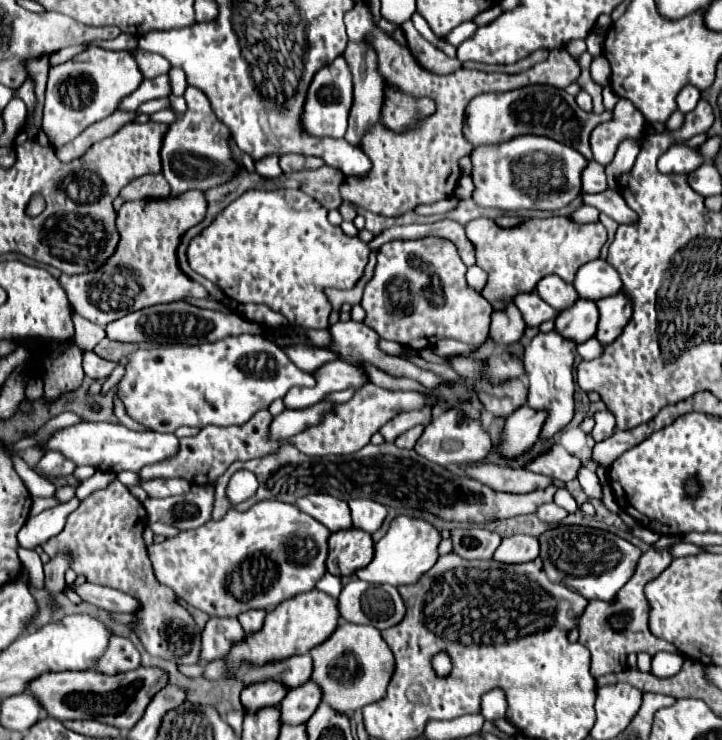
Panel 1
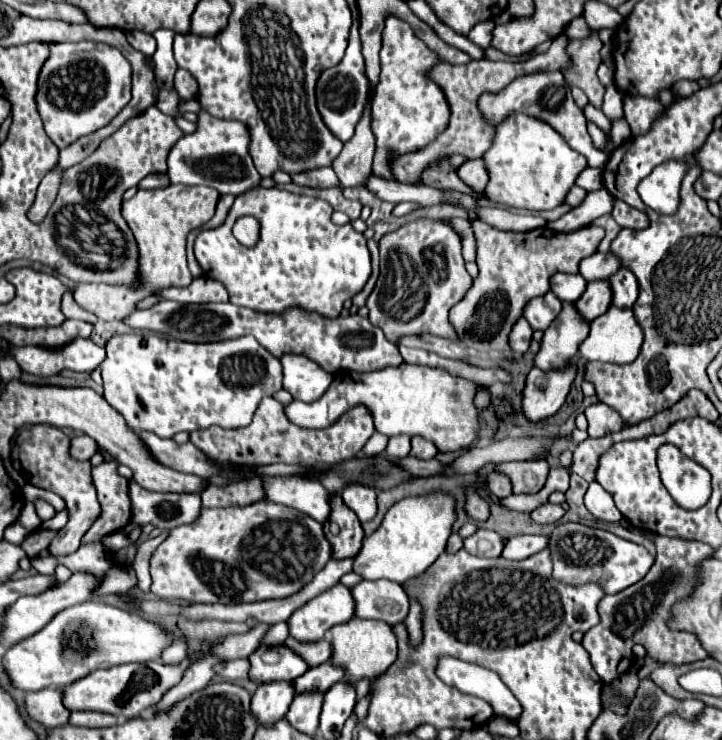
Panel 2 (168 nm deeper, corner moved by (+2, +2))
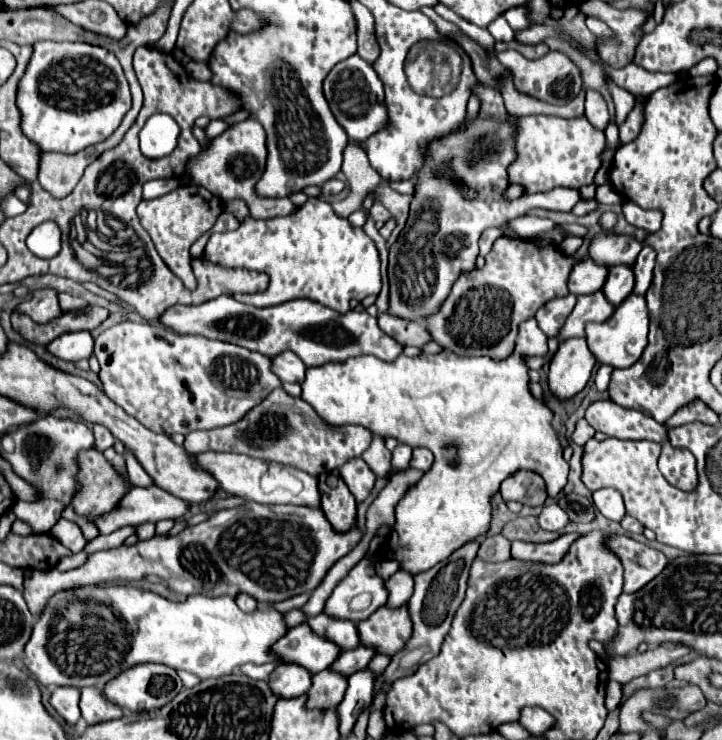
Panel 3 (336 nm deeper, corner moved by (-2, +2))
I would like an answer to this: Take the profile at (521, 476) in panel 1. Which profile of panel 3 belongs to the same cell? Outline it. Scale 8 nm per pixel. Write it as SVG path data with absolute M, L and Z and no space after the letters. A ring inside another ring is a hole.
M374 436L370 448L362 454L362 460L370 466L370 470L380 476L380 478L392 478L394 474L398 474L396 470L392 470L392 460L390 460L390 452L386 450L382 436Z

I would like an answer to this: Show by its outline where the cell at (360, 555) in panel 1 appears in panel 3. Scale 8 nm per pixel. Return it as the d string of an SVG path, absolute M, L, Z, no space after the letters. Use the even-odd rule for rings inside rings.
M338 470L318 476L322 512L336 532L348 532L356 526L356 500L346 488Z

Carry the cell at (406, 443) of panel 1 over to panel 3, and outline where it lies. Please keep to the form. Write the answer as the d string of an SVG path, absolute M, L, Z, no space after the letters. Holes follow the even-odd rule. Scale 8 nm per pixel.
M398 444L396 450L392 452L392 466L398 470L408 468L410 458L412 458L412 448L408 444Z

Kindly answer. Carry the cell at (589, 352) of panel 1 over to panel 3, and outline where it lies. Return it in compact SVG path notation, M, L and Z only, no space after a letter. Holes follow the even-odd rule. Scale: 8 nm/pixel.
M630 294L608 318L608 322L600 324L588 324L586 328L586 340L588 348L594 354L594 358L600 364L608 364L612 368L630 368L644 352L648 340L648 310L646 310L646 300L644 296Z

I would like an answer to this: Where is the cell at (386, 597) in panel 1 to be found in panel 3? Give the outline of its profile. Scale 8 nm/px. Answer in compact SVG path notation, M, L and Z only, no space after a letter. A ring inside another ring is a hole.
M398 570L396 574L392 574L392 576L386 580L384 586L388 588L386 608L400 608L400 606L404 606L404 604L410 600L414 580L412 580L412 574Z

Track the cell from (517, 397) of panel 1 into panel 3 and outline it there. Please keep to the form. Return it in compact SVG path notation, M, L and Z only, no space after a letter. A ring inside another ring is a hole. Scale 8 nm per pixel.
M380 314L378 324L386 334L390 334L402 346L422 348L428 342L432 342L432 336L428 336L428 328L424 328L424 324L420 324L420 322L406 322L406 320L394 318L390 314Z

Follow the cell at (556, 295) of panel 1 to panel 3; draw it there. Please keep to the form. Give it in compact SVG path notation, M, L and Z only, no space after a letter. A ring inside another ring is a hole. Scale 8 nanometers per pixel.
M590 256L580 260L580 264L576 264L570 272L568 278L568 290L570 294L594 294L596 290L602 288L604 280L606 280L608 268L606 266L598 266Z

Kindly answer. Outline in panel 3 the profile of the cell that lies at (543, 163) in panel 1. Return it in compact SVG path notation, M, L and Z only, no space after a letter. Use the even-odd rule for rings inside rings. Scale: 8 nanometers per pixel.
M512 116L512 124L516 160L508 166L508 182L522 184L524 194L548 192L558 186L580 188L594 182L606 140L604 132L596 130L586 116L572 120L558 116Z

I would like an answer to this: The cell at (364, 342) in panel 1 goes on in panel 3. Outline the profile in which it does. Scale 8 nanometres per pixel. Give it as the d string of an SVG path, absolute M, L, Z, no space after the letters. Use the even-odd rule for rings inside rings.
M220 296L200 306L172 306L158 318L158 322L178 334L200 334L210 340L224 340L258 350L270 358L284 350L292 350L306 366L344 362L348 358L366 354L372 354L384 362L392 362L402 354L402 346L392 340L378 326L378 320L368 312L350 310L346 314L338 314L312 300L290 300L270 308L256 308L230 296Z

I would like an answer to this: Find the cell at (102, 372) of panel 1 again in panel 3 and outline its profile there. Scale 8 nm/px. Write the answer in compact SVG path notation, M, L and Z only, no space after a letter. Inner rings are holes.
M74 332L74 334L64 334L56 340L52 340L46 350L54 354L60 360L66 362L78 362L78 360L88 360L94 352L94 338L90 332Z

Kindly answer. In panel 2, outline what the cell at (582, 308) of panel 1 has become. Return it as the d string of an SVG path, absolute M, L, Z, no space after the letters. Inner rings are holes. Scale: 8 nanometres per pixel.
M594 280L588 284L584 296L576 302L578 312L586 320L594 320L604 314L612 304L612 286L610 280Z

